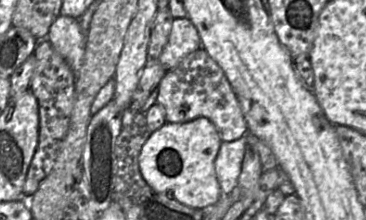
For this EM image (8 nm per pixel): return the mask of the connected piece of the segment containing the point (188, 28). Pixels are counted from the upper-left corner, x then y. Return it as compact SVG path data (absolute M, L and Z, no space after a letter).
M189 18L174 19L159 62L166 71L175 68L188 54L201 48L198 31Z

